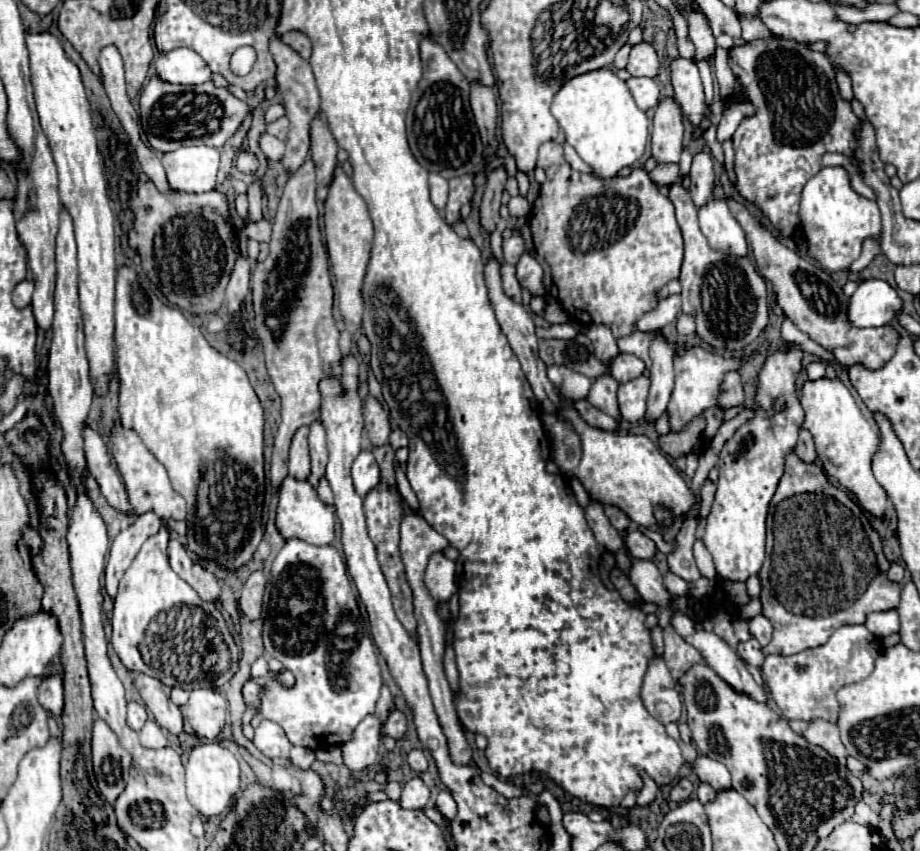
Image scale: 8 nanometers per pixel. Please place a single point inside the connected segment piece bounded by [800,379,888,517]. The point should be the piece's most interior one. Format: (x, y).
(846, 443)

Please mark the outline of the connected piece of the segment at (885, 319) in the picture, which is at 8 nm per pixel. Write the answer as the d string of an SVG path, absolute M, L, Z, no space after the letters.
M868 279L850 297L848 317L856 327L882 327L902 313L904 301L884 279Z

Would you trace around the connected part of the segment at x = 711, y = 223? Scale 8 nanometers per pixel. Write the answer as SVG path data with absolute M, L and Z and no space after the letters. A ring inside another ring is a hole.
M714 187L712 199L698 209L700 229L706 235L710 247L724 251L732 257L746 257L748 245L740 223L730 215L726 205L726 193L722 187Z

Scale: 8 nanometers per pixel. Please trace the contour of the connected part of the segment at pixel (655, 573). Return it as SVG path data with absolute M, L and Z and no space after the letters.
M632 559L632 567L628 571L628 577L632 581L632 585L636 587L636 591L642 595L642 599L646 603L654 603L660 609L666 607L672 599L672 595L666 591L666 587L662 585L662 573L658 571L658 567L652 561L642 561L642 559Z

